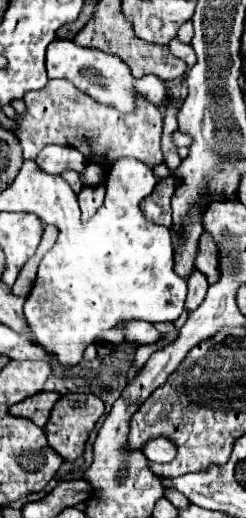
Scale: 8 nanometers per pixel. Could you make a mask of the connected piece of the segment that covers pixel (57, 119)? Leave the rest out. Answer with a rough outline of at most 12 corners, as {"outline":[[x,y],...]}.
{"outline":[[66,79],[26,93],[16,119],[24,157],[76,147],[106,169],[118,157],[150,167],[162,111],[124,115]]}

